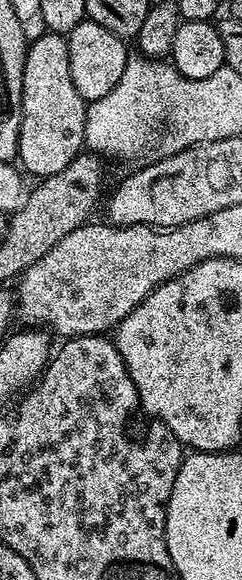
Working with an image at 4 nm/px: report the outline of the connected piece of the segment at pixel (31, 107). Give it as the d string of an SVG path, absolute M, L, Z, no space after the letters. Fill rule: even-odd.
M48 31L40 39L29 42L22 80L22 118L17 156L27 174L35 173L38 179L56 175L56 171L64 171L64 167L68 167L68 163L83 152L87 104L80 91L76 91L76 83L72 83L66 37Z

